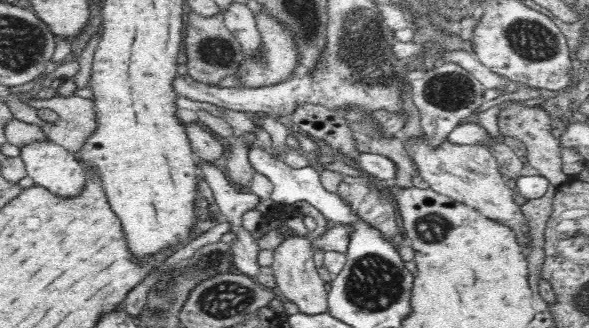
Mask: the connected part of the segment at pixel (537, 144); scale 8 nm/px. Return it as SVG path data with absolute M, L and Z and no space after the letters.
M521 104L511 105L499 115L497 123L499 125L500 134L506 135L507 137L513 136L515 139L523 141L528 149L527 157L529 163L531 163L535 169L538 169L540 174L546 177L551 184L558 187L571 179L566 173L563 173L562 147L559 145L559 139L556 139L551 134L551 126L549 125L551 119L549 115L541 109L541 106L536 109L525 109Z

